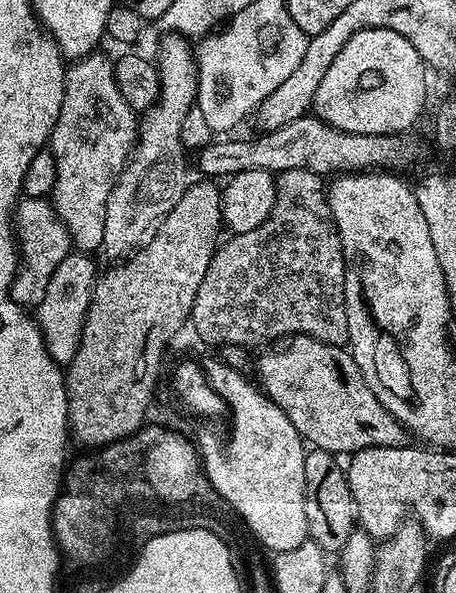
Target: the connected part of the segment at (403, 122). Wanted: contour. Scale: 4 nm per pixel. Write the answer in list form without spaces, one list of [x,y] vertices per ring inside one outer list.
[[[363,29],[348,40],[346,47],[338,51],[334,63],[330,63],[316,92],[314,113],[338,131],[358,135],[400,135],[405,132],[403,129],[410,128],[419,119],[424,100],[430,97],[429,78],[424,60],[406,39],[402,39],[402,35],[398,35],[398,31]]]

